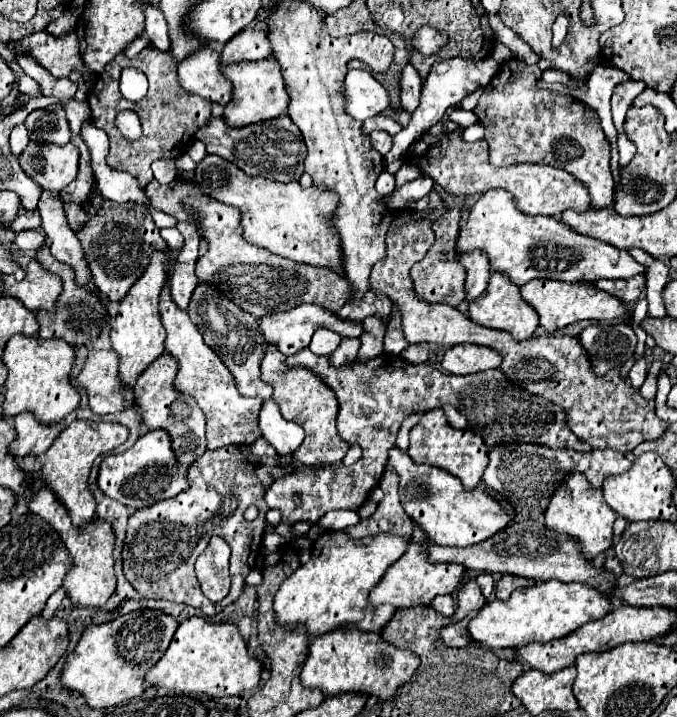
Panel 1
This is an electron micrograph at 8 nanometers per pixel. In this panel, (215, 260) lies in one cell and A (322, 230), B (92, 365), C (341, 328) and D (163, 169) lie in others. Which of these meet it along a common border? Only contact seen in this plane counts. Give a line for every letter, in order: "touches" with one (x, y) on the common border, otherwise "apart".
A: touches (258, 245)
B: apart
C: touches (299, 305)
D: touches (164, 183)

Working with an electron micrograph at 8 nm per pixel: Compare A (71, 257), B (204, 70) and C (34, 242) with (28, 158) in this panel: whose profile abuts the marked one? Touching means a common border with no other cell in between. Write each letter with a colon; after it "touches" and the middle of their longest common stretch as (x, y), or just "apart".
A: touches (50, 191)
B: apart
C: apart

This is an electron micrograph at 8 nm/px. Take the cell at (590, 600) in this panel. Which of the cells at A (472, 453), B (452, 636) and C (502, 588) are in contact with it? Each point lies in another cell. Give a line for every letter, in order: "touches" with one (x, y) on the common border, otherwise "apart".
A: apart
B: touches (468, 625)
C: touches (514, 591)

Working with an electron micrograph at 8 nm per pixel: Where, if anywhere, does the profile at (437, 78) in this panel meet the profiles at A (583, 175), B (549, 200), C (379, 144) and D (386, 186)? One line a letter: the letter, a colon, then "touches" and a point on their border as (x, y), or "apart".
A: touches (493, 76)
B: touches (411, 144)
C: touches (390, 149)
D: touches (389, 172)

